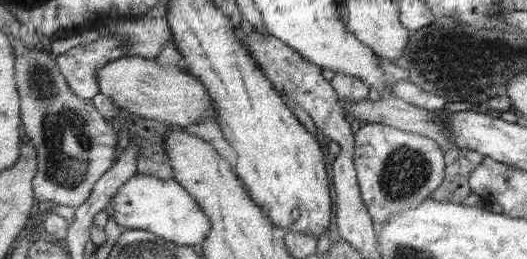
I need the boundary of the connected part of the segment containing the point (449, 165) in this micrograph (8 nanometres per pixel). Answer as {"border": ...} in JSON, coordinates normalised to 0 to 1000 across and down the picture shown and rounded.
{"border":[[[854,564],[843,587],[841,703],[816,749],[829,784],[871,784],[886,764],[892,741],[888,695],[894,660],[909,641],[917,602],[882,571]]]}

